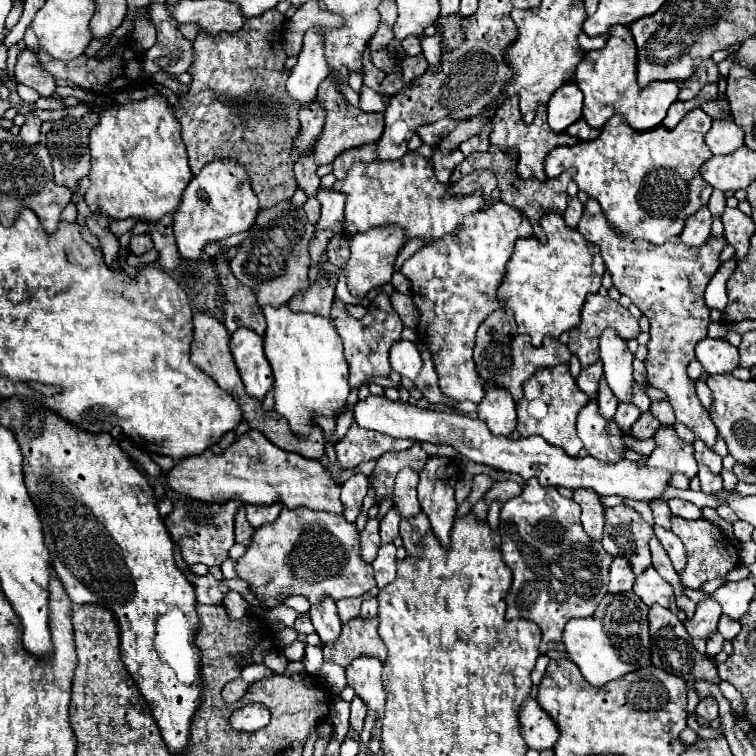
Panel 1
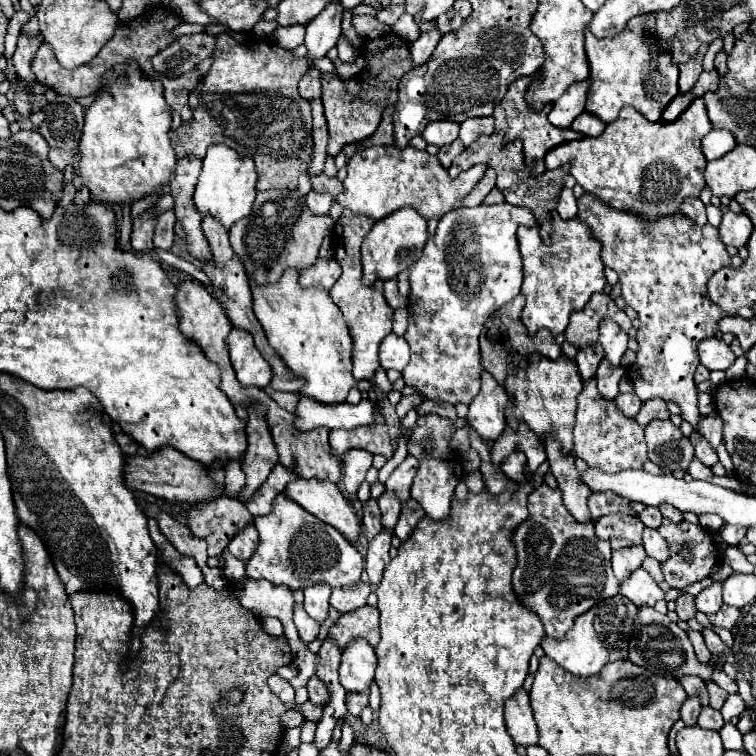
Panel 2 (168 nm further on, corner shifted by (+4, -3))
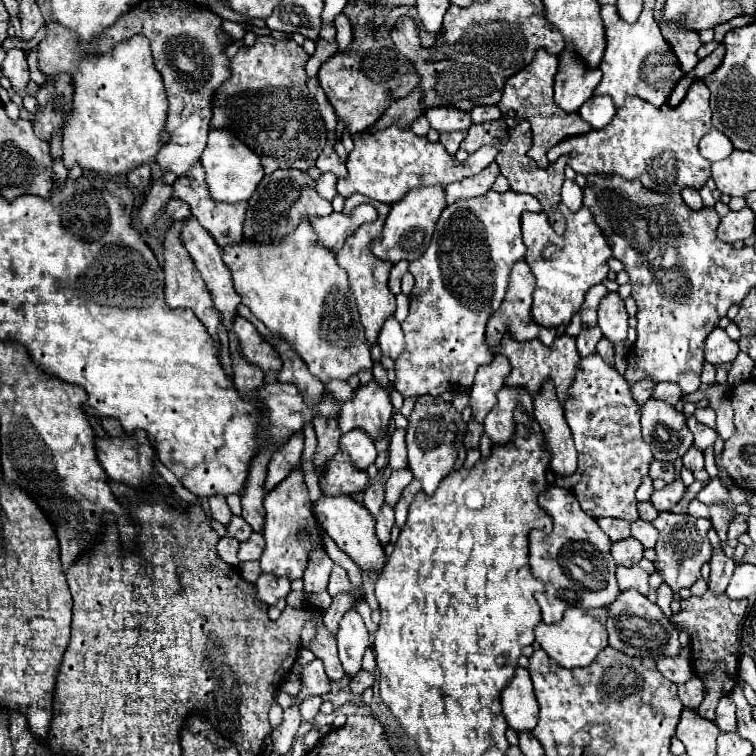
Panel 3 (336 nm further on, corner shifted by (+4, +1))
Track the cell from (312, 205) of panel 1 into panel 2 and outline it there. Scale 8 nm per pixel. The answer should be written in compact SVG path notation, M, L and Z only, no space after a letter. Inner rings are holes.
M310 190L308 196L306 196L306 202L308 202L308 208L314 212L314 214L328 214L328 208L330 204L334 202L334 198L326 192L316 192L316 190Z

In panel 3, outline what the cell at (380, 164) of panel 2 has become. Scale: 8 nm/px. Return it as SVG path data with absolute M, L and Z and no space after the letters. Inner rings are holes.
M390 126L378 132L364 132L354 136L354 150L348 154L346 168L348 178L338 180L338 194L348 198L352 194L364 194L372 200L394 204L402 200L412 188L418 186L442 186L458 182L468 176L476 176L490 162L494 162L498 150L494 146L484 146L468 156L464 164L458 164L442 144L432 144L422 136L416 136L412 130L400 130Z

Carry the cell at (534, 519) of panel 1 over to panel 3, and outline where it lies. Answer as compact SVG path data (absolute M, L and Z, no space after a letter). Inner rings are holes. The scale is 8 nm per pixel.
M548 486L540 492L538 504L554 522L554 530L550 534L532 530L528 540L532 576L544 582L544 592L536 594L536 602L542 610L542 622L558 622L572 606L588 610L612 604L616 594L620 594L620 588L616 582L616 562L610 556L610 538L602 532L598 522L580 508L576 496L572 496L568 488Z

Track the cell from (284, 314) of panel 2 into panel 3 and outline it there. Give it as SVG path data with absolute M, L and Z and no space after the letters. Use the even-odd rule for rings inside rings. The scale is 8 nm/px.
M302 222L292 234L284 236L280 244L266 248L240 242L224 248L222 258L232 272L242 304L246 304L270 332L280 334L322 384L328 384L332 378L348 380L372 368L346 272L338 266L332 252L316 244L310 222Z

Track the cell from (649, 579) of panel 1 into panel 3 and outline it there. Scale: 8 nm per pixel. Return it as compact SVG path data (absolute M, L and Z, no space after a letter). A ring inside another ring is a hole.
M618 566L616 578L618 578L620 590L634 588L634 590L638 590L644 596L648 594L648 574L640 566L630 566L630 568Z

